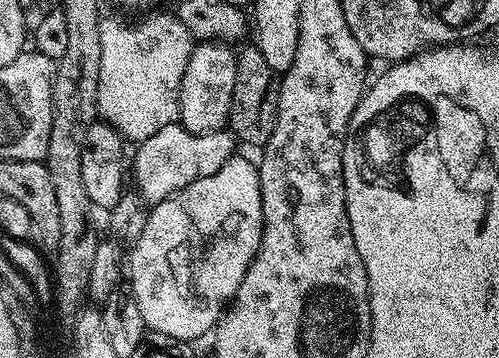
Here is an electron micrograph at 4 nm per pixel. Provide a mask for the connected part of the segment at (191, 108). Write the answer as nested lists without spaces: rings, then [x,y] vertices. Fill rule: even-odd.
[[[205,41],[192,48],[189,63],[185,63],[185,75],[181,79],[178,124],[184,125],[193,135],[222,133],[228,128],[231,119],[231,104],[233,103],[233,82],[237,80],[236,56],[234,48],[217,41]]]

